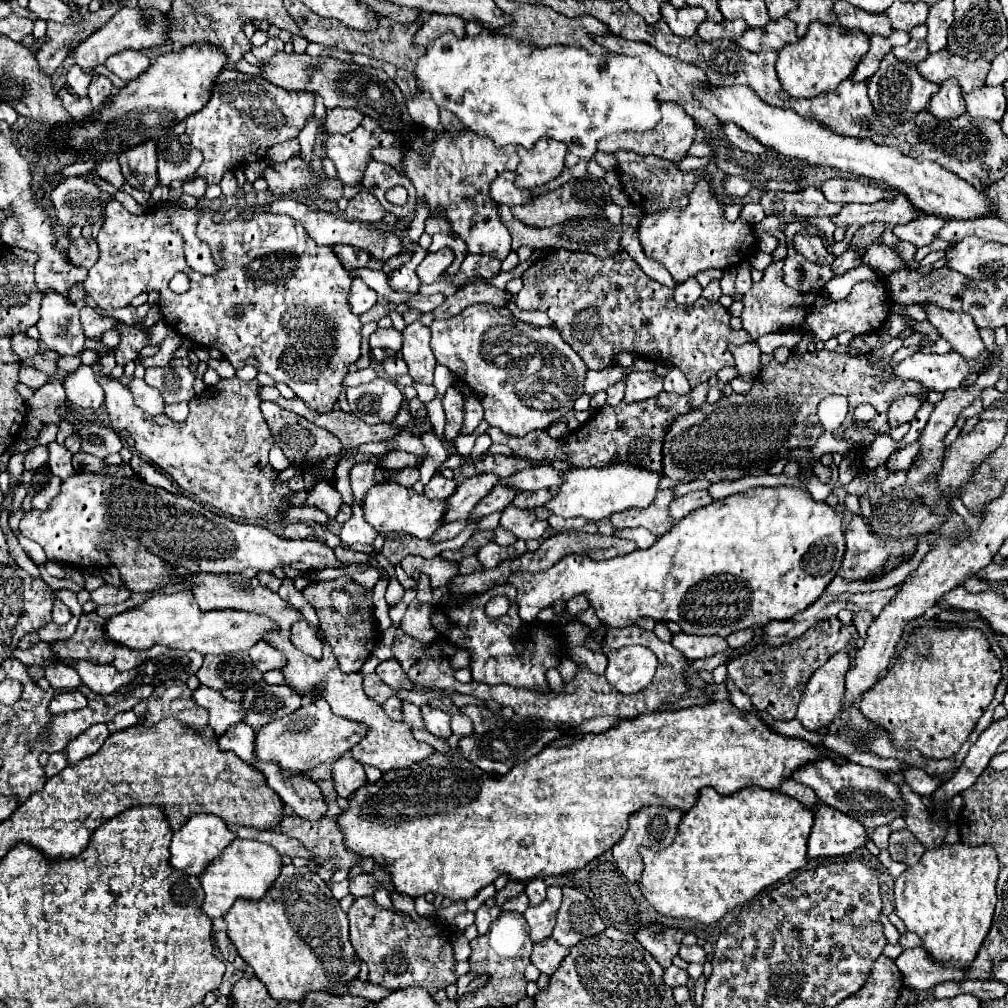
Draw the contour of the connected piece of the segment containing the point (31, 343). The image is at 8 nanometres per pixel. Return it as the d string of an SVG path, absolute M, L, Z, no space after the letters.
M21 333L21 335L15 335L13 337L13 351L21 357L21 359L27 359L31 355L35 355L39 351L39 341L37 339L31 339L29 335Z

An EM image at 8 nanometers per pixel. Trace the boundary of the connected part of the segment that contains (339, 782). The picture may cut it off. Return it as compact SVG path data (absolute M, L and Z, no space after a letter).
M339 757L333 763L331 773L339 797L349 797L355 789L359 789L367 781L363 765L359 765L359 761L355 761L353 757Z

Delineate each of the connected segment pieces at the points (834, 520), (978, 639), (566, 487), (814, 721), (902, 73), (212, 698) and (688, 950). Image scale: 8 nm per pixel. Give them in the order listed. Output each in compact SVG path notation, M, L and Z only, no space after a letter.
M755 487L689 513L649 549L635 549L607 561L593 561L587 555L569 553L547 571L513 573L509 583L517 587L517 605L523 623L535 623L537 613L557 599L569 601L585 593L599 621L609 627L627 627L639 617L653 617L663 623L675 621L683 633L727 637L741 629L767 625L773 619L791 619L815 603L839 573L843 553L843 521L835 509L827 503L813 501L807 489Z
M921 627L907 639L903 653L895 659L887 675L863 695L859 709L867 719L887 731L897 749L917 749L925 759L949 759L975 729L975 723L991 703L999 681L1001 661L995 657L989 641L979 629Z
M615 461L609 467L589 467L589 469L565 469L559 471L563 477L563 485L559 493L545 505L551 513L561 517L585 517L587 521L601 521L611 513L625 511L631 507L649 507L657 493L657 485L661 475L651 473L647 469L631 467L627 463Z
M835 653L823 667L819 667L801 697L797 719L809 731L827 727L841 713L841 699L845 693L845 673L851 667L847 653Z
M887 53L881 59L881 65L877 73L867 81L867 87L869 87L869 99L873 103L875 115L879 117L883 127L895 127L911 121L915 115L925 111L931 97L939 91L939 85L923 79L913 63L899 61L893 53Z
M201 685L199 689L193 691L193 701L207 709L207 713L209 713L209 727L217 735L225 733L231 725L243 721L245 713L243 713L239 703L227 701L219 691L207 689L205 685Z
M683 945L681 951L679 951L679 957L685 959L687 963L704 964L707 961L707 955L705 955L705 951L703 951L701 945L691 945L691 947Z

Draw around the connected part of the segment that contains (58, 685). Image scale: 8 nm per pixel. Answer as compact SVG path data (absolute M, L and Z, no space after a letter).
M51 663L49 667L45 667L45 677L49 679L53 689L61 689L61 691L73 691L81 685L77 671L63 663Z

